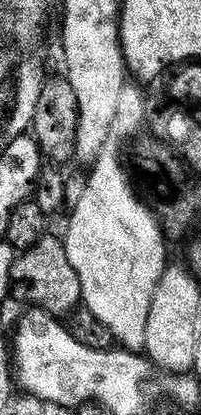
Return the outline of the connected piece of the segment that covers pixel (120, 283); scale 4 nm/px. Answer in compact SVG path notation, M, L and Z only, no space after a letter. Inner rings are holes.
M134 83L120 87L108 144L89 166L90 178L70 213L64 232L68 263L72 263L76 279L80 279L81 304L108 327L121 348L131 351L144 350L148 309L152 307L156 283L160 283L160 275L168 264L168 241L154 217L153 208L134 194L130 177L122 170L122 161L118 158L118 148L126 137L133 138L139 132L137 129L143 128L146 106Z

